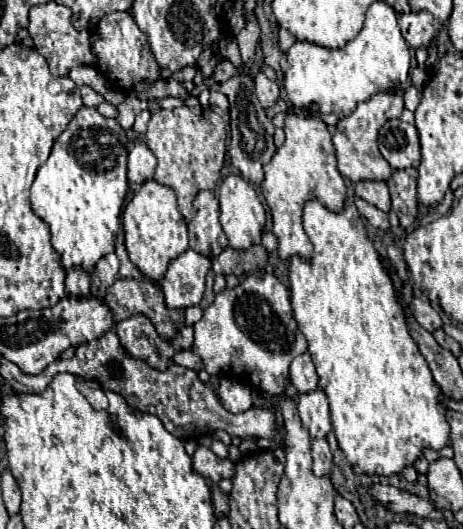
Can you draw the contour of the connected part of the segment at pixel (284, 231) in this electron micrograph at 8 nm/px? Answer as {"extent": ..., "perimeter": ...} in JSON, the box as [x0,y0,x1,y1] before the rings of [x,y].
{"extent":[262,113,346,261],"perimeter":[[[286,113],[286,121],[284,121],[284,133],[286,133],[286,141],[282,147],[276,149],[274,157],[270,159],[270,163],[264,165],[264,183],[262,183],[262,195],[270,207],[272,213],[272,221],[274,221],[274,235],[278,237],[278,253],[280,259],[288,259],[292,255],[300,255],[306,261],[312,257],[312,247],[306,239],[306,233],[302,229],[302,205],[306,199],[318,199],[322,201],[330,211],[340,211],[346,199],[346,183],[336,167],[336,153],[334,153],[334,145],[332,145],[332,135],[326,127],[326,123],[320,117],[314,115],[300,115],[300,113]]]}

